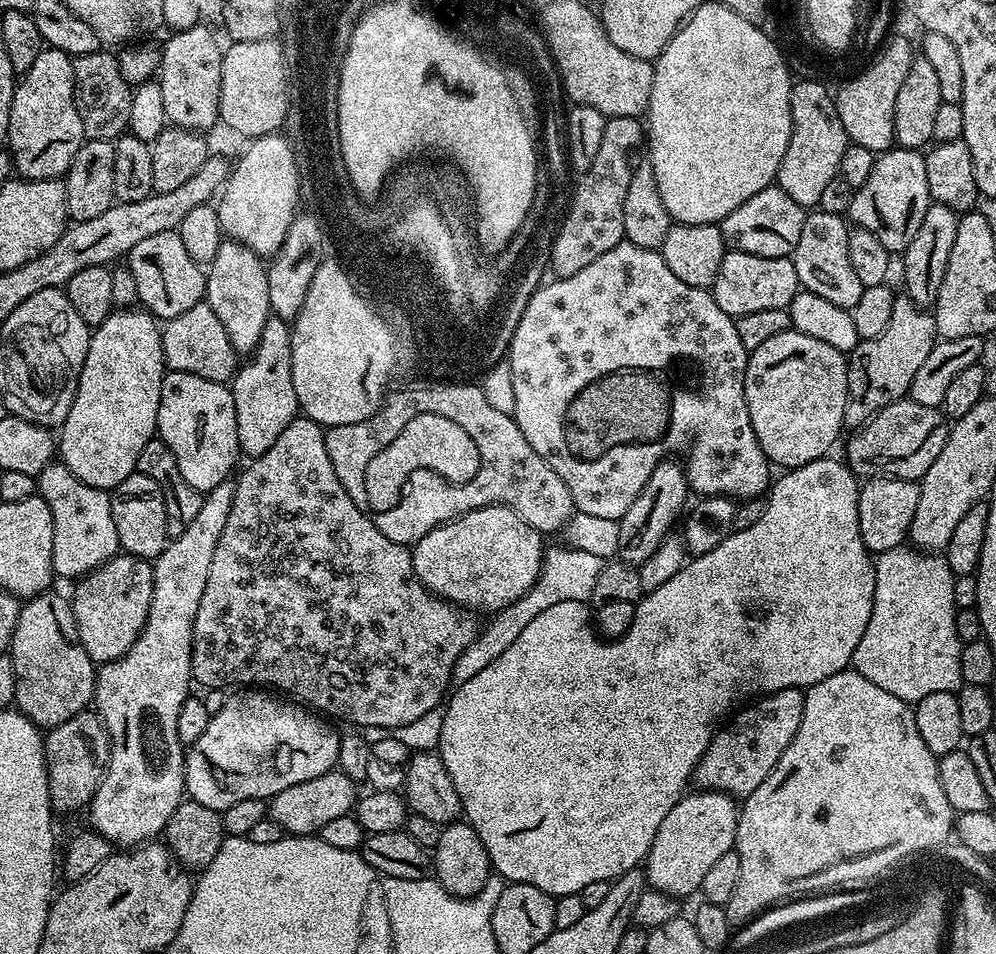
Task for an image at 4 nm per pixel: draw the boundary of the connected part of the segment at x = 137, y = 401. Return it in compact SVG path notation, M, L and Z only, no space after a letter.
M136 310L113 311L112 315L95 325L88 341L86 362L82 366L76 397L70 406L70 414L66 414L59 429L60 436L58 432L59 459L84 484L105 490L118 487L131 472L136 471L142 446L146 446L146 442L157 435L158 406L166 371L160 341L162 328L151 312L132 311Z

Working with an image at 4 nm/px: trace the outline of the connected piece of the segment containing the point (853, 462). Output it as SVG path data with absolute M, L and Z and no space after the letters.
M911 398L895 400L890 406L886 406L877 416L872 417L863 429L855 433L856 436L848 444L848 457L846 463L857 477L875 478L878 476L893 476L899 480L921 481L926 470L934 466L934 458L942 454L942 446L948 441L950 421L940 408L922 406Z

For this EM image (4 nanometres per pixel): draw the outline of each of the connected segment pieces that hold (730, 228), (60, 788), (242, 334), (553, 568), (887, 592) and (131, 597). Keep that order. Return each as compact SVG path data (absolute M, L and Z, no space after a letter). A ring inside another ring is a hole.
M779 186L766 187L724 217L724 243L729 249L758 254L762 258L791 257L794 246L798 246L798 234L802 234L805 215L805 209L795 204Z
M92 710L74 714L74 718L62 722L44 736L44 765L48 771L48 798L52 803L53 813L76 812L79 808L87 809L91 805L92 796L108 769L108 746L108 732L104 728L104 721Z
M225 239L218 246L218 254L214 254L211 264L206 268L206 302L214 314L218 314L218 322L226 326L226 334L237 354L250 354L258 346L258 338L262 338L262 326L266 326L270 315L265 261L237 240Z
M571 546L563 547L549 547L544 554L544 565L540 568L540 576L534 582L532 589L522 598L510 602L505 608L501 608L499 612L495 613L489 619L492 621L489 622L488 629L481 636L480 633L473 635L466 650L462 650L458 654L456 665L452 671L453 681L459 682L474 678L474 674L478 674L478 670L490 666L490 662L494 662L494 658L498 658L498 654L502 654L502 650L506 650L506 646L510 646L510 642L514 642L518 638L518 634L522 634L522 630L526 630L528 623L534 618L538 618L538 614L542 614L542 610L555 606L558 602L592 600L594 582L598 582L598 574L603 570L605 561L600 560L594 554L586 554L586 550L578 550Z
M900 545L881 552L875 559L875 590L870 620L866 631L852 655L851 667L870 682L915 704L930 693L958 692L963 687L961 678L961 650L963 644L957 636L954 618L955 576L947 561L938 554Z
M117 554L99 564L79 581L70 603L76 619L80 645L93 665L109 664L125 655L140 636L148 617L152 597L153 565L136 556Z

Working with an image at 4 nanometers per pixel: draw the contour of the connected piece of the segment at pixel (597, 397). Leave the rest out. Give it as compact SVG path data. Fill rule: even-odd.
M627 242L614 246L614 250L606 250L602 258L597 258L595 262L590 262L586 270L578 270L578 274L552 278L552 281L541 283L536 292L530 298L526 306L525 313L522 314L518 328L510 338L508 351L506 353L507 371L514 376L514 419L516 425L522 430L526 442L534 446L536 453L543 458L566 482L566 486L572 495L572 503L576 512L585 512L594 518L610 518L620 521L630 510L634 503L634 498L642 494L650 474L658 467L661 460L675 457L675 452L686 452L688 464L686 463L686 475L688 486L693 493L701 492L701 497L727 496L733 501L752 500L755 496L763 497L769 491L770 479L768 480L768 468L770 461L764 457L762 446L754 434L752 424L724 424L726 432L722 432L722 438L714 438L710 444L700 444L696 448L696 354L722 354L718 358L742 358L742 341L738 338L736 321L731 316L727 316L714 302L711 291L707 288L695 288L686 286L682 278L675 276L670 266L666 266L663 255L655 248L643 248L634 246Z

